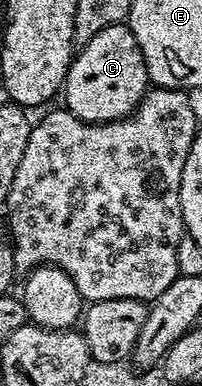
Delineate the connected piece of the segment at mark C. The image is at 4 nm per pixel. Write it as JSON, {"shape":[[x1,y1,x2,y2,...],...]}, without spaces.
{"shape":[[118,24,103,28,89,44,76,51,65,77,64,105,84,122,114,122,128,118,150,86,143,52,135,36,128,25]]}

